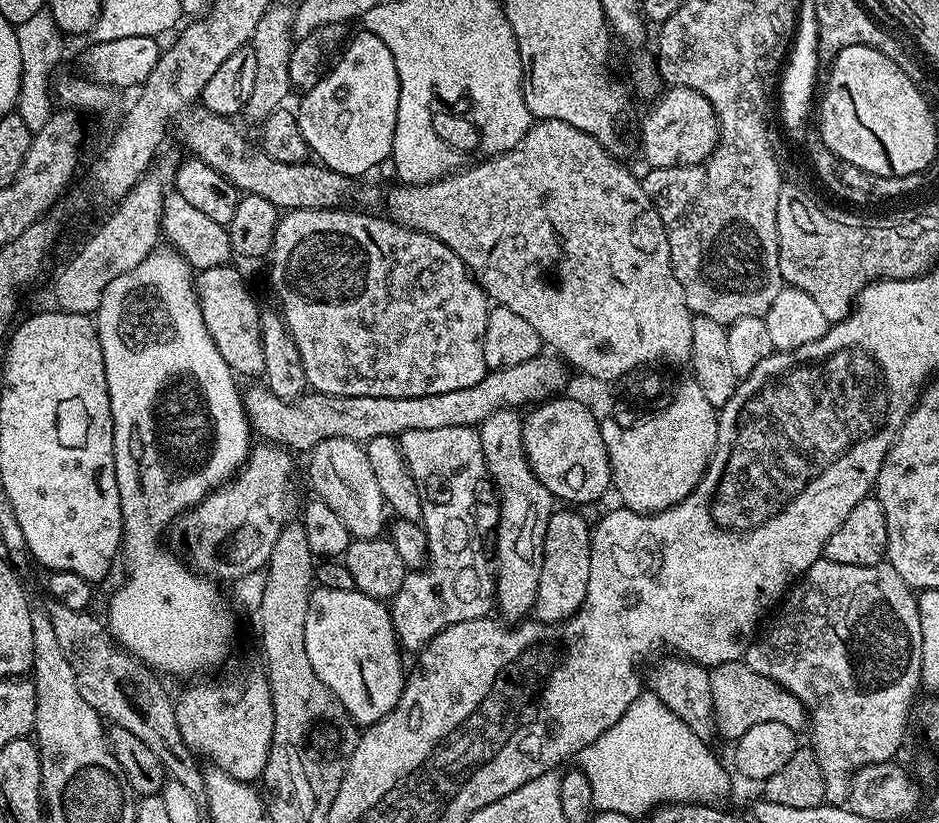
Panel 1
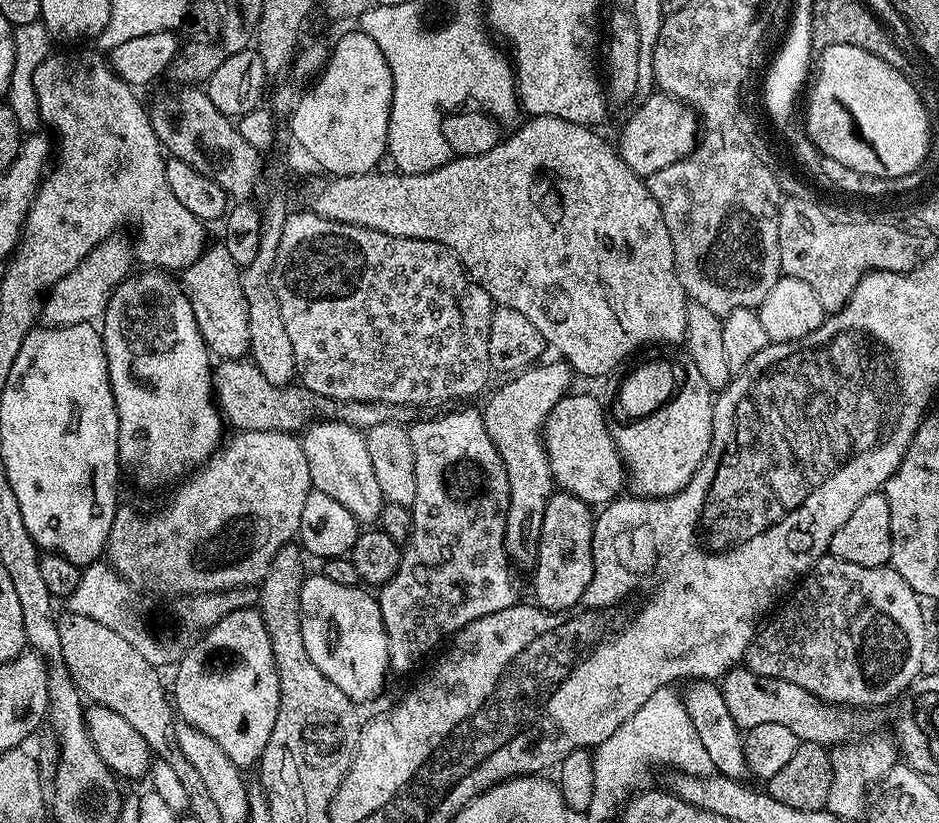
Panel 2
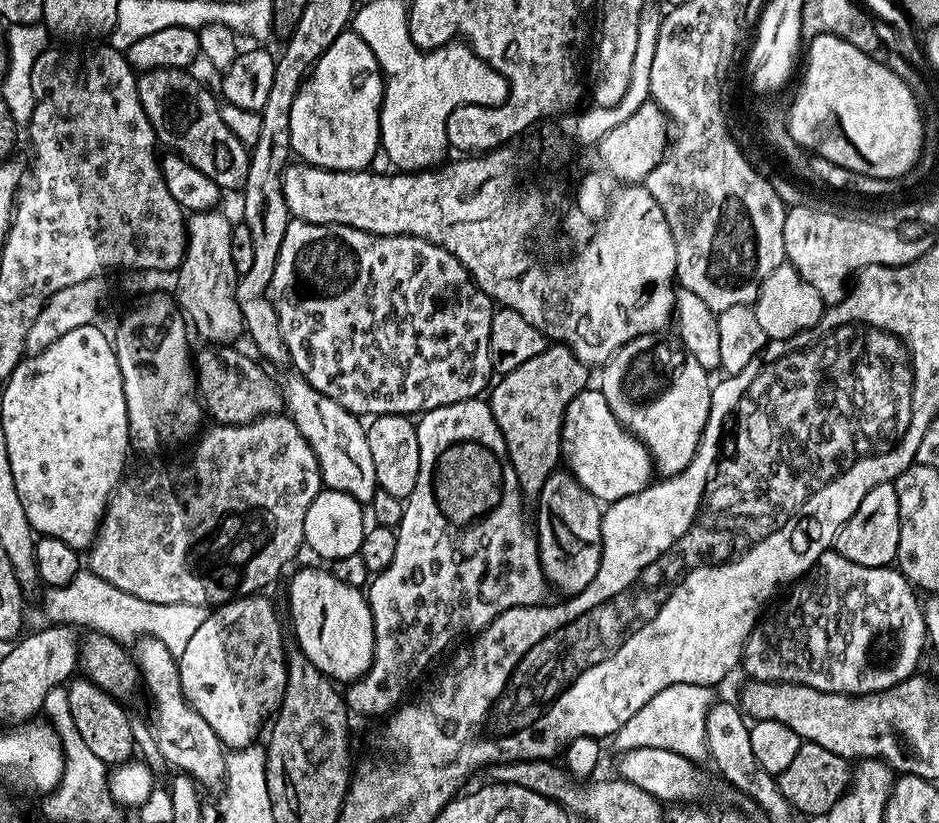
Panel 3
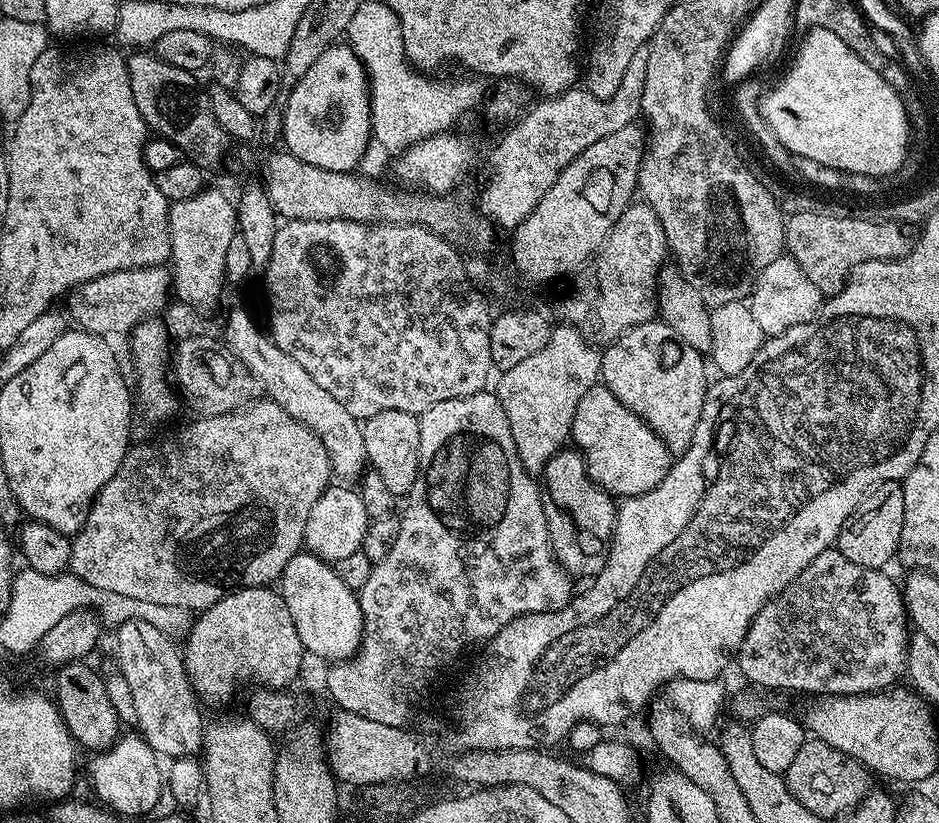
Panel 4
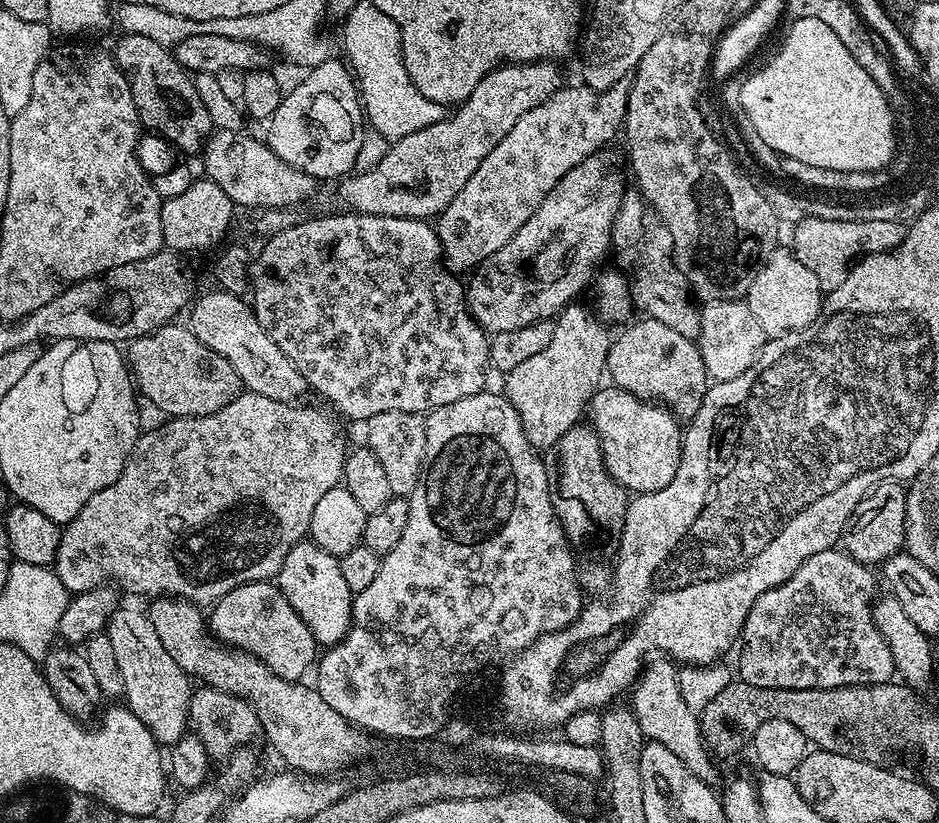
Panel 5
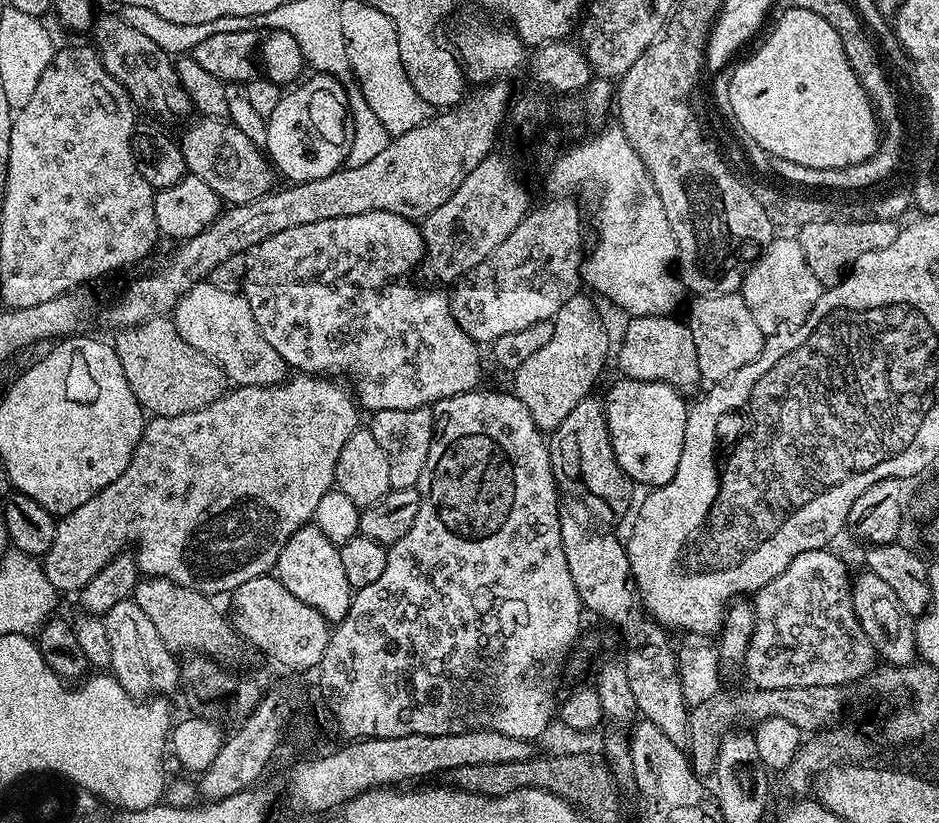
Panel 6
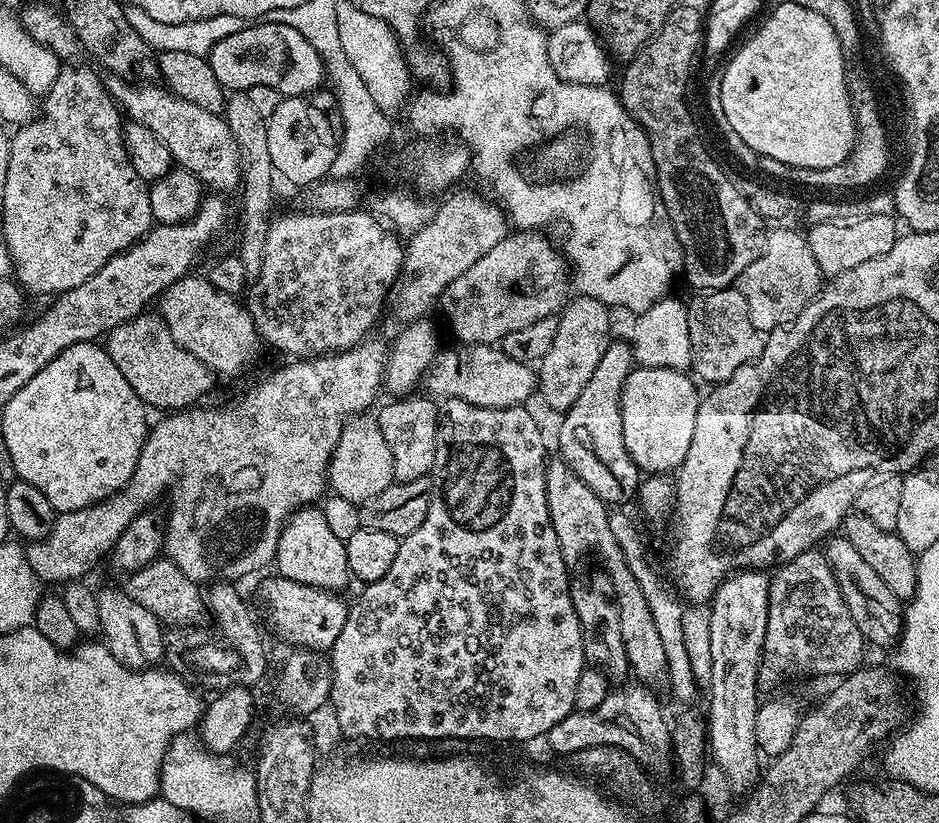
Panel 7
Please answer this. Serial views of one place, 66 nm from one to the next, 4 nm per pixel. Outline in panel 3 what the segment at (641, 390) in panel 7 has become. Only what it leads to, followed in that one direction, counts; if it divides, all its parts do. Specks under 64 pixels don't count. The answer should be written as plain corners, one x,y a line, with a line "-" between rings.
596,386
583,388
570,406
566,406
560,435
560,454
573,478
590,490
594,499
605,505
614,503
618,498
638,494
654,480
652,455
638,437
620,424
614,410
610,410
610,402
606,402

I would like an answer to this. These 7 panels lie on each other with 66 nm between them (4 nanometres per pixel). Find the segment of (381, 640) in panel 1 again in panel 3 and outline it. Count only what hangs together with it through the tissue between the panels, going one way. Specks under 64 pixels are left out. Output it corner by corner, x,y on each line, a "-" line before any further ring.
300,568
288,584
288,612
292,615
292,628
296,631
299,651
304,654
313,666
333,681
351,682
360,679
368,672
374,658
374,622
368,605
367,595
346,582
338,582
331,570
324,572
320,568

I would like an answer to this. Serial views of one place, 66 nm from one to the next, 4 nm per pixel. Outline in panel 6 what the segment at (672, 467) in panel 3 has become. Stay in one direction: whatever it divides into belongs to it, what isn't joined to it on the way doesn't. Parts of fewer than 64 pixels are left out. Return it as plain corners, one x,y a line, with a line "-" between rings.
633,316
627,322
628,329
620,340
620,353
615,353
614,360
620,363
620,368
629,380
649,380
669,384
681,394
688,394
691,388
701,387
702,381
698,370
698,350
694,350
694,338
690,334
687,323
683,319
676,320
670,316

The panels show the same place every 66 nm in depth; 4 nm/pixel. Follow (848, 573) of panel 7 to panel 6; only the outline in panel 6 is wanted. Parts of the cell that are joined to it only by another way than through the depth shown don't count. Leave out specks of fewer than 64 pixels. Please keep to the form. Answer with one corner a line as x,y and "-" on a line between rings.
867,570
855,573
852,580
852,601
854,602
854,614
870,642
874,646
877,657
885,665
893,668
905,668
908,664
915,664
918,660
916,650
916,620
898,602
894,590
878,574

